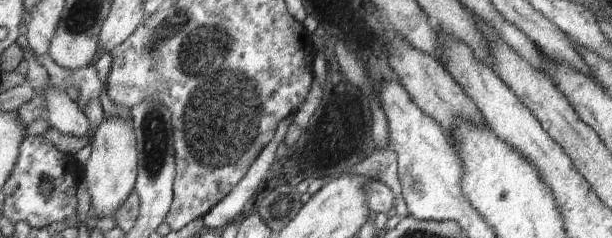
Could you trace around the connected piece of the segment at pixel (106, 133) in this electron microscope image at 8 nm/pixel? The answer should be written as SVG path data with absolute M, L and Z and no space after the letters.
M103 117L99 129L95 131L91 144L91 157L85 165L87 193L91 197L92 215L111 217L135 189L138 171L138 147L134 127L121 117Z

